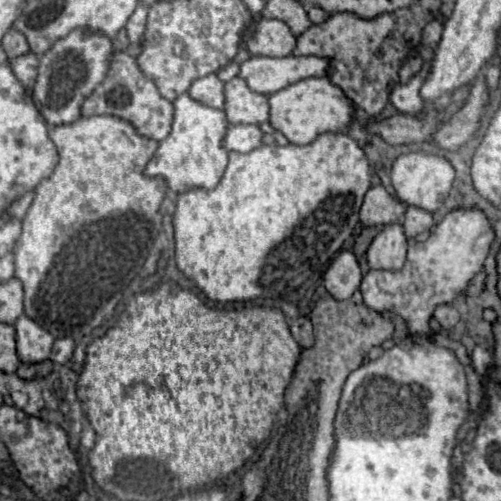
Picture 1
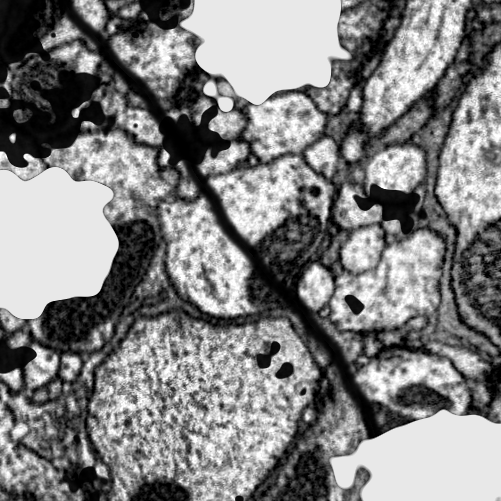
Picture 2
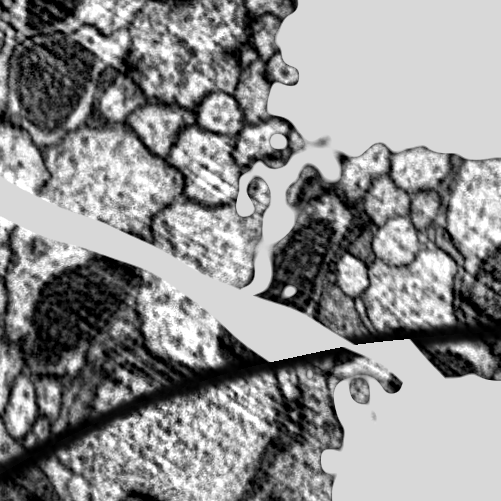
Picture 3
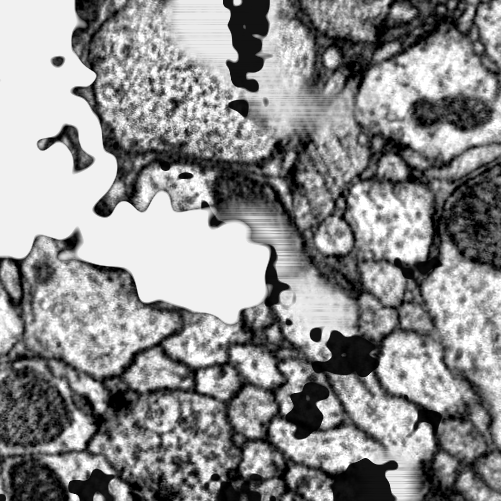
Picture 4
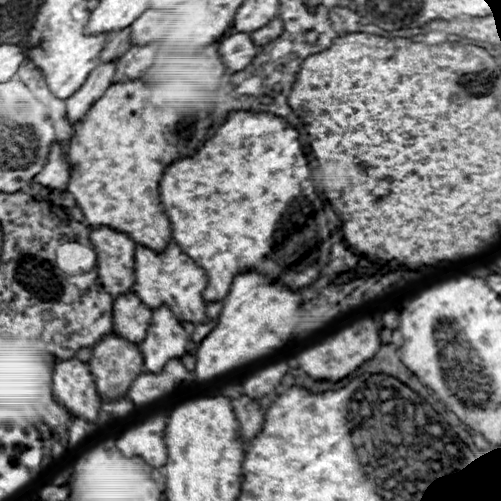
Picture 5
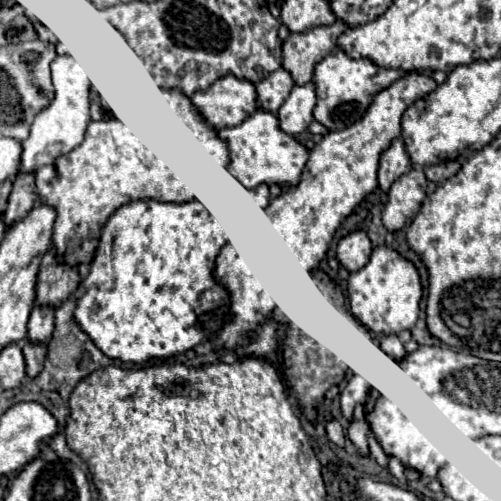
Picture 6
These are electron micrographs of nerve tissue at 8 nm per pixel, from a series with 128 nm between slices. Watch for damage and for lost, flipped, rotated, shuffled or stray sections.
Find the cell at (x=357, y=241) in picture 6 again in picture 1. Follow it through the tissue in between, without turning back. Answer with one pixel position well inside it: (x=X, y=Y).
(x=342, y=281)

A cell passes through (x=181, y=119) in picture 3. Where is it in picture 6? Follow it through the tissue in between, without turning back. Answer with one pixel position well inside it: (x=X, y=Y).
(x=231, y=101)

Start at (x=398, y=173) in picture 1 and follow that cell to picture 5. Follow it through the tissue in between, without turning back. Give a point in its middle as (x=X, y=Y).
(x=205, y=441)

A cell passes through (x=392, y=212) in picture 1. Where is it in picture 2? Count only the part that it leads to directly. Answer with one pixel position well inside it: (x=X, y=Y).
(x=352, y=210)

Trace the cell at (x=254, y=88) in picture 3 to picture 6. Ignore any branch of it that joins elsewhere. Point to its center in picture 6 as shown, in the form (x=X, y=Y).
(x=299, y=54)

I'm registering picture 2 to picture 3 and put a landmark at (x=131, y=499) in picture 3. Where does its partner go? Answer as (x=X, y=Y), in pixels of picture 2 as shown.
(x=156, y=493)

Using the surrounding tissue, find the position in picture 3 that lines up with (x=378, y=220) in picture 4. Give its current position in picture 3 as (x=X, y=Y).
(x=393, y=298)

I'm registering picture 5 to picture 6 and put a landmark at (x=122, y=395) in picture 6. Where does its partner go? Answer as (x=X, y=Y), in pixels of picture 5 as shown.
(x=327, y=103)

